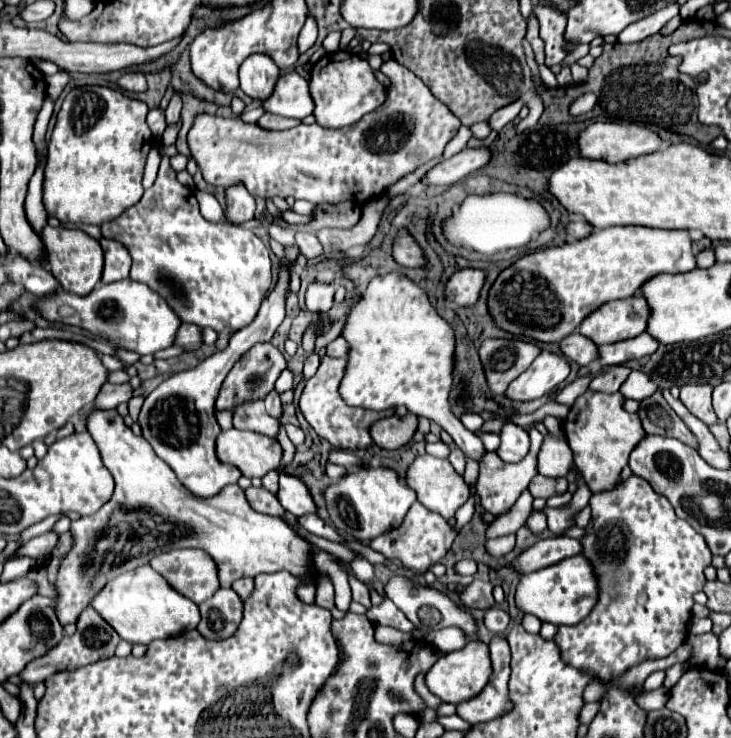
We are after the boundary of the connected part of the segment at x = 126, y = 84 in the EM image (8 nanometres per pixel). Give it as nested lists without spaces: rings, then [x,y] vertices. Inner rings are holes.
[[[139,71],[133,73],[125,73],[123,77],[119,77],[119,87],[129,89],[129,91],[145,91],[145,77]]]

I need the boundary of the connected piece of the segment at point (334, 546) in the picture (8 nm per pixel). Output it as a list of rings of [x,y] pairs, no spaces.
[[[295,525],[295,527],[297,527],[298,529],[298,534],[300,536],[305,537],[303,538],[304,540],[307,540],[308,542],[317,546],[320,549],[328,551],[334,557],[343,559],[347,561],[348,563],[350,563],[356,556],[355,552],[351,551],[350,549],[348,549],[347,547],[341,544],[331,542],[327,539],[310,534],[305,529],[303,529],[300,525],[298,526]]]

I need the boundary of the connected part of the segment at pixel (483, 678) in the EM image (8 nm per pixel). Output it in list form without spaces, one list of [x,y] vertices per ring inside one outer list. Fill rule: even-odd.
[[[469,641],[463,649],[451,651],[447,655],[443,655],[441,659],[437,659],[437,663],[427,671],[425,683],[427,683],[429,691],[433,691],[433,695],[443,699],[445,703],[455,705],[455,703],[461,703],[465,699],[471,699],[473,695],[477,695],[485,687],[489,675],[491,675],[489,647],[483,641]]]

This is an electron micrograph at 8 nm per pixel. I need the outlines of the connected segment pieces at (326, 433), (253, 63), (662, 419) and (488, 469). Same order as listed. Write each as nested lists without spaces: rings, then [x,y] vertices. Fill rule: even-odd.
[[[329,355],[321,357],[321,365],[317,369],[317,373],[307,381],[303,393],[301,393],[301,413],[303,417],[309,421],[309,425],[315,429],[315,433],[323,439],[327,439],[333,447],[339,449],[364,449],[372,445],[373,440],[369,432],[369,425],[377,419],[389,417],[395,413],[395,409],[389,411],[365,411],[365,409],[357,409],[357,407],[349,407],[339,393],[339,385],[341,379],[345,375],[345,363],[347,359],[333,359]]]
[[[251,55],[245,59],[239,71],[239,87],[251,99],[267,99],[281,75],[281,69],[269,59],[269,55]]]
[[[661,389],[653,397],[641,401],[639,417],[649,435],[669,435],[669,437],[681,439],[685,445],[697,449],[695,435],[681,421],[681,417],[667,405],[667,401],[661,395]]]
[[[529,427],[529,439],[531,439],[531,449],[525,455],[525,459],[521,459],[519,463],[499,463],[495,453],[487,455],[487,465],[479,469],[479,479],[477,479],[477,495],[485,511],[491,511],[493,515],[507,513],[513,501],[519,499],[521,491],[525,491],[529,481],[537,475],[537,453],[539,453],[543,435],[535,427]]]

